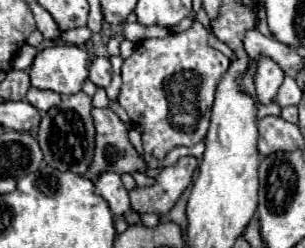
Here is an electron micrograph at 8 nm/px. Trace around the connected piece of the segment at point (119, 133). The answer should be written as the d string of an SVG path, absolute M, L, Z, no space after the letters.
M109 107L93 109L93 119L97 135L93 163L87 171L87 177L91 181L97 181L97 177L107 171L123 175L135 171L145 173L149 169L147 161L135 151L129 141L129 131L133 129L131 123L123 123Z

